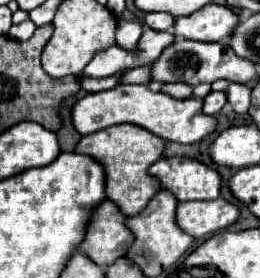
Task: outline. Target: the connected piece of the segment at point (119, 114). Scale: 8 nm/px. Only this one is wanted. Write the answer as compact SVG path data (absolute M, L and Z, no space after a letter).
M130 84L86 94L78 102L74 102L70 112L72 112L72 124L82 136L104 130L114 124L136 124L140 128L150 130L162 140L192 144L192 142L200 142L216 128L216 120L212 116L202 114L200 98L192 96L188 100L176 100L164 92L154 92L148 86L130 86Z

